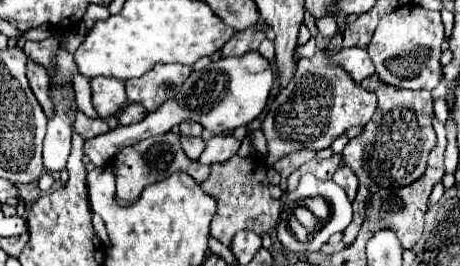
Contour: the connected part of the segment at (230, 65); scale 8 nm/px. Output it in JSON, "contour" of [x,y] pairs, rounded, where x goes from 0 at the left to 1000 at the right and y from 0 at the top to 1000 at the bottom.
{"contour":[[[539,195],[530,211],[457,233],[452,263],[417,271],[417,286],[409,286],[404,308],[396,316],[387,361],[370,368],[343,414],[326,421],[309,459],[283,466],[283,474],[257,474],[230,504],[187,526],[183,579],[196,594],[204,624],[226,624],[248,586],[248,571],[283,541],[296,541],[300,526],[313,526],[352,496],[370,496],[378,474],[391,474],[396,459],[430,459],[461,504],[504,496],[517,474],[535,474],[539,459],[565,436],[565,421],[583,383],[591,316],[596,316],[591,241],[578,218],[570,218],[565,195]]]}

